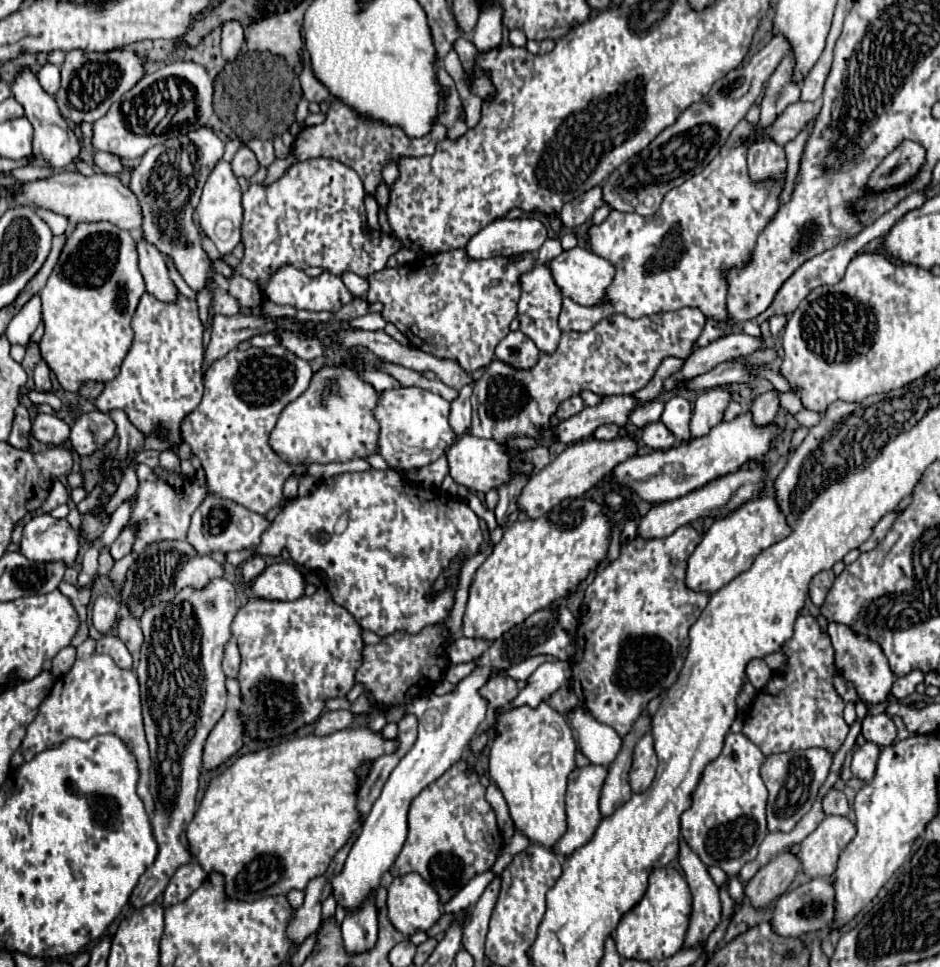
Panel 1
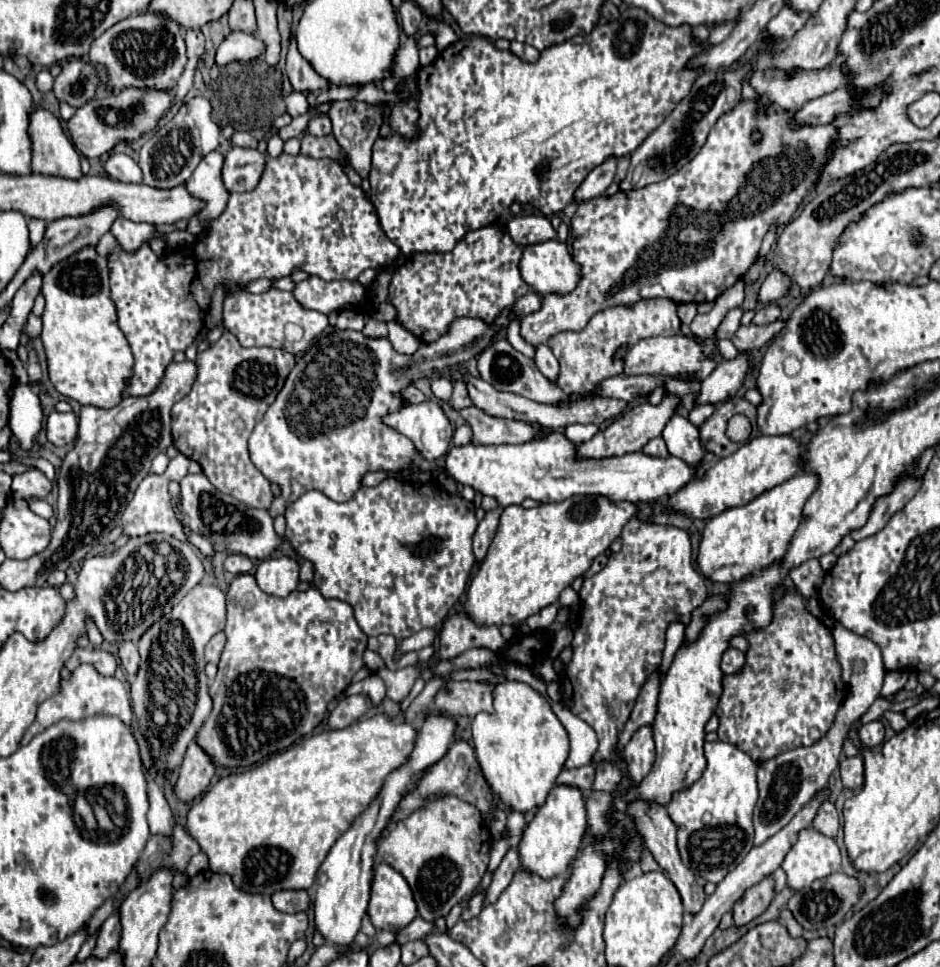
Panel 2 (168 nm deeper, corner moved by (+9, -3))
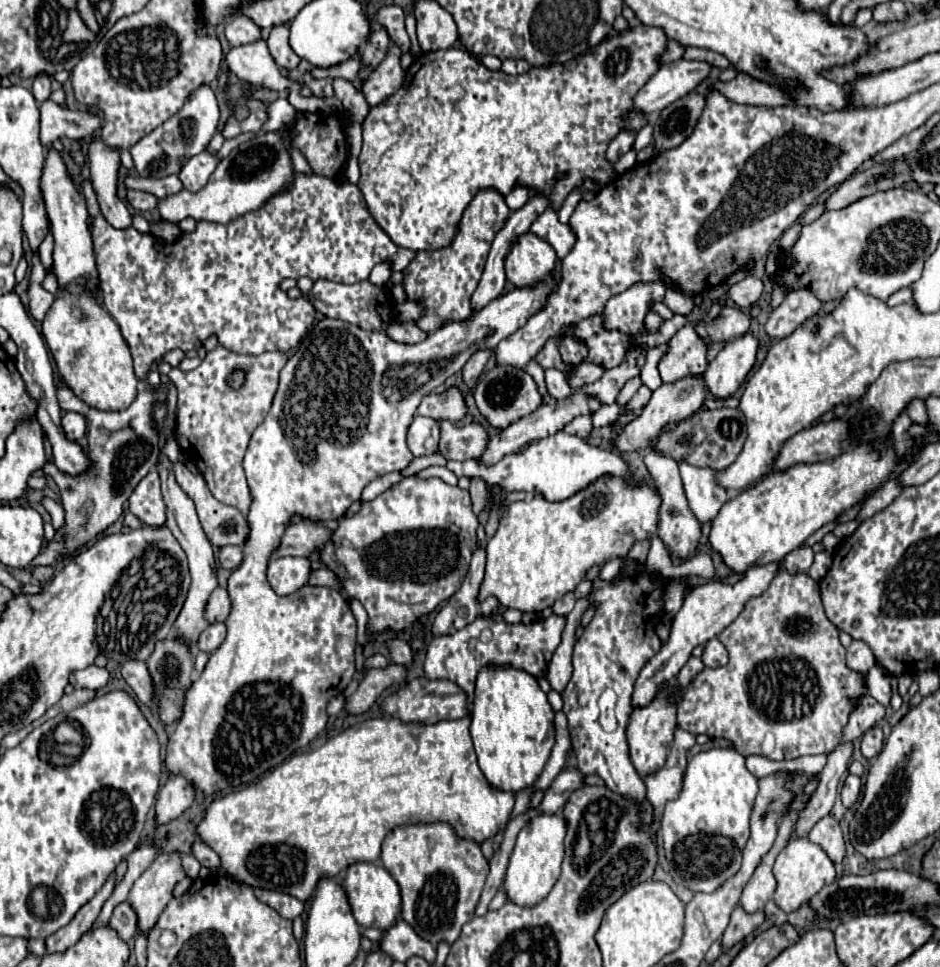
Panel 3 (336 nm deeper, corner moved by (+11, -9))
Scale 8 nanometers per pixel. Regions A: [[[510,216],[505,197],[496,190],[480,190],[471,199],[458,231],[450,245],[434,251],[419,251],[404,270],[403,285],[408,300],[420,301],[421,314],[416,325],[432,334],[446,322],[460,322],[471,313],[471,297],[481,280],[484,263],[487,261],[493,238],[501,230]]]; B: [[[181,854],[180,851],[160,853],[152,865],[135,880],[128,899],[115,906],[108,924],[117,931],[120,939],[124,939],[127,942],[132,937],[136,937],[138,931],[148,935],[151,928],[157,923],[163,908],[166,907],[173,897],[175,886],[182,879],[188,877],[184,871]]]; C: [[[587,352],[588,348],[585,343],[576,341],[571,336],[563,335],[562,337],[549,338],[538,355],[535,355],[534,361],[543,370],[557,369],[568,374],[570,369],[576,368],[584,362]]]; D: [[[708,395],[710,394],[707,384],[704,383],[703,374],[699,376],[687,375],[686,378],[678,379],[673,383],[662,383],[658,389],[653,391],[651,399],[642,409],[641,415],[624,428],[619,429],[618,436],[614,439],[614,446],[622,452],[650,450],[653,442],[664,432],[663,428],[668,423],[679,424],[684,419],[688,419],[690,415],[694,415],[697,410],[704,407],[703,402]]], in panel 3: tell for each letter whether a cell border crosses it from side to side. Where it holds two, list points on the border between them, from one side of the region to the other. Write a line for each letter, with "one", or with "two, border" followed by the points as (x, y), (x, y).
A: one
B: two, border (127, 900), (135, 912), (138, 930)
C: two, border (559, 337), (557, 340), (559, 354), (572, 367)
D: one

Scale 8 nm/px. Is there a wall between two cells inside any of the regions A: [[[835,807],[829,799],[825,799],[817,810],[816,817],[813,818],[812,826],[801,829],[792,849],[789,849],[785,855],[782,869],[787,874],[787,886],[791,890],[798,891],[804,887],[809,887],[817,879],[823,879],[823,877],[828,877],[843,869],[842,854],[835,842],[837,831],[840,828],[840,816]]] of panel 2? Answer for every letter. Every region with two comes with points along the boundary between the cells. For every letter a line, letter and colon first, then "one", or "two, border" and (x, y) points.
A: two, border (812, 825), (824, 834), (834, 838)

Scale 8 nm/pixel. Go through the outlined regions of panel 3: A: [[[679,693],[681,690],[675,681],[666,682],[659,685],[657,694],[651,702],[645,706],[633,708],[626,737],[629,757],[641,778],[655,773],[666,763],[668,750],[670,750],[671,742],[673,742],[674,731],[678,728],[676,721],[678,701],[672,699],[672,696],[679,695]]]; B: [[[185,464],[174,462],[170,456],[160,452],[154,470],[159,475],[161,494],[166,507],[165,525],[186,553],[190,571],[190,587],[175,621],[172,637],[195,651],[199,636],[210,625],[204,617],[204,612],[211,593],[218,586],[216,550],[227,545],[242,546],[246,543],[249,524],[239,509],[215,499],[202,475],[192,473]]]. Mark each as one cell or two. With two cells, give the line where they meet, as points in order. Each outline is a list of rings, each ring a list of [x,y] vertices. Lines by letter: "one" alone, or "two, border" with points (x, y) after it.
A: one
B: two, border (174, 462), (172, 469), (175, 480), (192, 500), (204, 534), (215, 550)

